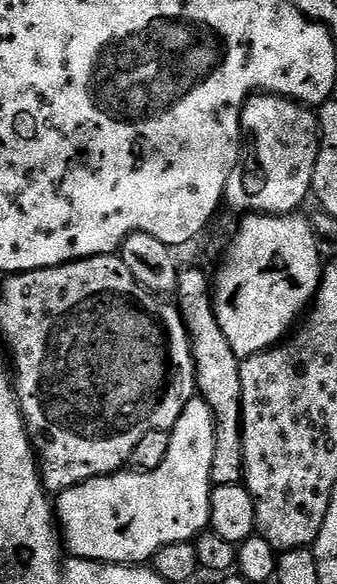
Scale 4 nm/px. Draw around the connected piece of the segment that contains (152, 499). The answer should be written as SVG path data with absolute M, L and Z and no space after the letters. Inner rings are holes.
M194 398L186 402L186 410L178 418L178 422L170 429L172 437L170 438L170 454L166 454L166 462L149 472L139 470L121 470L113 472L110 476L99 476L93 480L84 480L81 484L75 484L73 488L68 488L59 493L54 500L54 515L58 521L59 531L62 533L62 544L65 549L68 548L73 557L81 560L100 560L103 564L131 564L133 566L144 566L151 561L152 557L162 550L162 546L170 546L170 542L195 541L201 532L209 527L211 518L211 496L214 487L211 480L211 463L214 459L215 444L215 416L211 412L210 406L201 398Z

